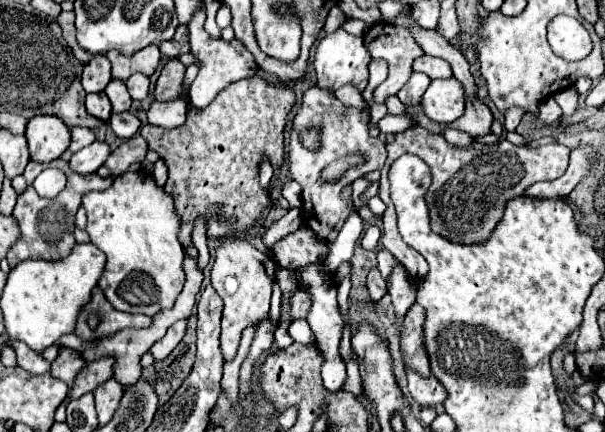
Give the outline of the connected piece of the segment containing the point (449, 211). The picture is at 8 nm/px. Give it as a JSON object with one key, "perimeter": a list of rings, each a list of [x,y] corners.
{"perimeter":[[[413,127],[409,131],[397,133],[391,143],[385,145],[387,149],[387,161],[381,171],[379,185],[385,185],[381,189],[381,199],[387,203],[387,211],[383,213],[383,247],[407,269],[411,281],[417,285],[421,277],[425,277],[427,261],[415,253],[413,247],[409,247],[397,229],[397,217],[391,213],[391,199],[389,199],[389,167],[393,159],[401,157],[401,153],[413,153],[421,157],[431,167],[431,187],[427,191],[427,205],[431,209],[433,223],[441,223],[441,235],[453,243],[471,245],[481,243],[491,237],[493,227],[497,227],[497,221],[501,221],[501,213],[505,211],[505,203],[525,195],[527,187],[531,187],[537,181],[549,181],[557,179],[565,173],[567,161],[569,161],[569,147],[559,143],[549,143],[541,147],[527,147],[527,145],[513,145],[509,141],[499,141],[495,145],[481,145],[475,143],[473,147],[453,147],[449,145],[443,135],[431,133],[423,127]]]}

